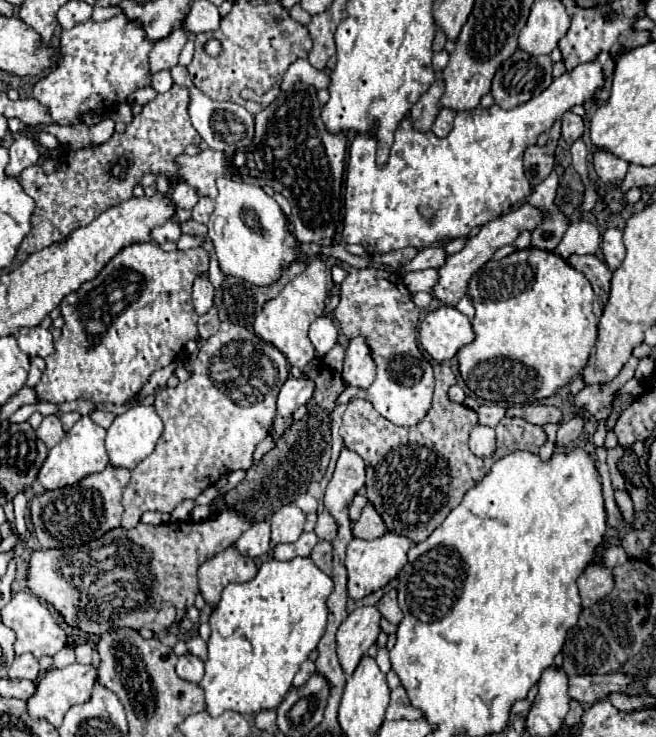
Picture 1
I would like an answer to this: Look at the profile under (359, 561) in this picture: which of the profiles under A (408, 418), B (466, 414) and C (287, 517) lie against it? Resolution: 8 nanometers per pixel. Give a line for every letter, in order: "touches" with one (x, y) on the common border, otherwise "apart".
A: apart
B: touches (401, 535)
C: apart

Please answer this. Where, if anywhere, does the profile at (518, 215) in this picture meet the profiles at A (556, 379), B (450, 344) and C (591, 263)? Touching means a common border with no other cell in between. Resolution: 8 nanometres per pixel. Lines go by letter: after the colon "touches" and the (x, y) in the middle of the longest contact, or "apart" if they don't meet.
A: touches (474, 273)
B: touches (447, 305)
C: apart

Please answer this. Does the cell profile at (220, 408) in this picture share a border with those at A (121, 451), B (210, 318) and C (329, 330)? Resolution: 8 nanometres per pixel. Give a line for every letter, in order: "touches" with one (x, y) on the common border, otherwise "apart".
A: touches (156, 441)
B: touches (214, 333)
C: apart

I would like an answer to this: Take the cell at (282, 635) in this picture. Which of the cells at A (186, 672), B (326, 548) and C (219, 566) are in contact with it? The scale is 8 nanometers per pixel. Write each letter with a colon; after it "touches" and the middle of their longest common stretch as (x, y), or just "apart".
A: touches (203, 673)
B: touches (319, 568)
C: touches (236, 582)

